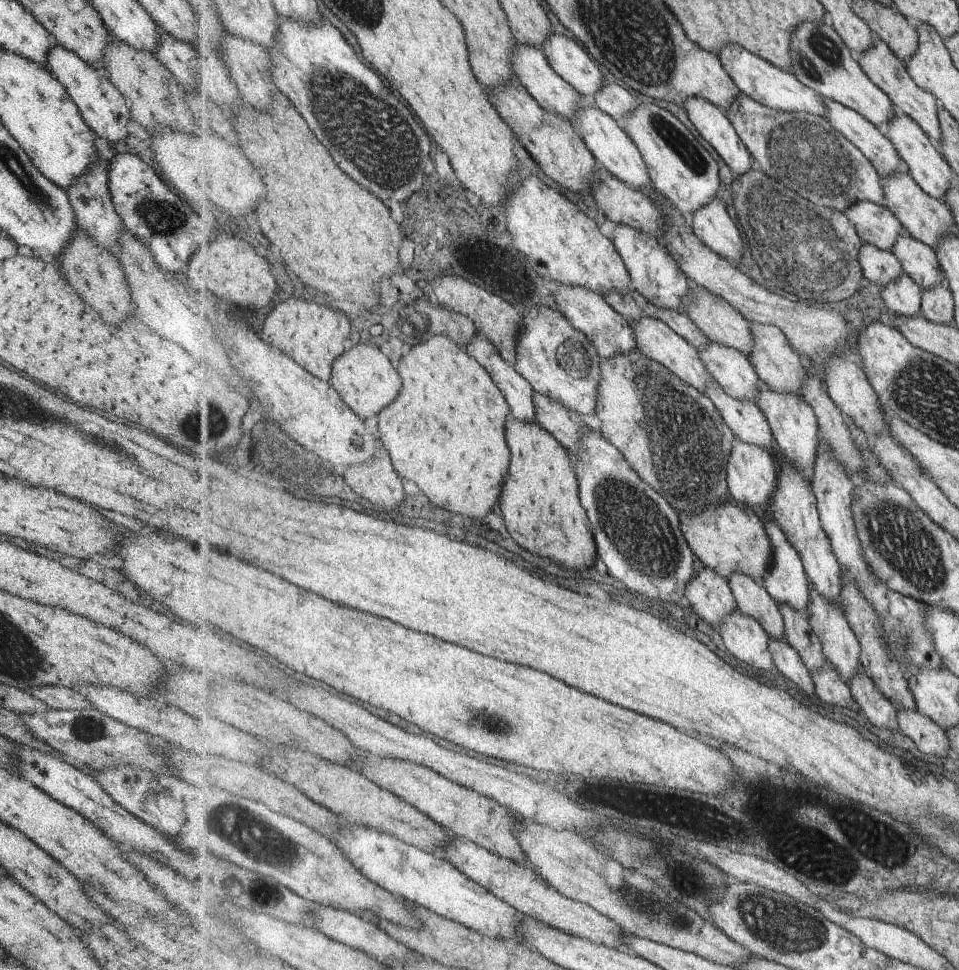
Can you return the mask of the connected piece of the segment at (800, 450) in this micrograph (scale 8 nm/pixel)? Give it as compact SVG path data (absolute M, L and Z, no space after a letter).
M763 384L763 388L758 392L756 402L767 415L770 427L776 438L776 444L779 446L783 456L788 461L791 461L811 482L820 443L818 437L820 424L815 409L801 393L781 394L779 391L767 386L767 384Z

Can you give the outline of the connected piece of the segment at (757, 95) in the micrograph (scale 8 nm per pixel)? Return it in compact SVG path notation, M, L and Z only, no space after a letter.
M731 43L724 46L718 55L725 70L731 75L741 92L748 94L757 102L778 111L806 112L822 117L826 113L824 100L818 92L805 86L795 73L775 66L775 63L761 58L758 54L747 50L747 47L739 43Z

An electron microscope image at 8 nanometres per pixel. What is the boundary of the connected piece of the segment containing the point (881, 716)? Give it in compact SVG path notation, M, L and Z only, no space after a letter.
M864 670L849 682L855 700L868 720L879 728L899 731L898 710L882 688Z

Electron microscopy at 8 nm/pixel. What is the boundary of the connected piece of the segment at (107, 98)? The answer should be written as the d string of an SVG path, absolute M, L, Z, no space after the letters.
M51 42L46 54L45 68L63 85L66 93L78 108L83 122L98 136L109 143L122 139L126 134L126 124L131 118L128 105L121 93L108 81L102 70L94 69L73 51Z

